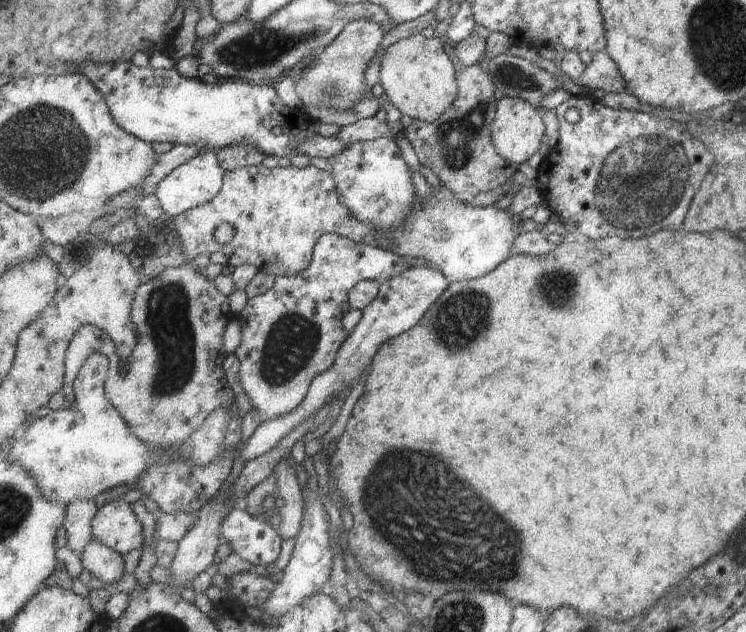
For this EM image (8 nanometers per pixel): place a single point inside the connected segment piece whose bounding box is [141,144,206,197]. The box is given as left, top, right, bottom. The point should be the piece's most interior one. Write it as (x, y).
(177, 156)

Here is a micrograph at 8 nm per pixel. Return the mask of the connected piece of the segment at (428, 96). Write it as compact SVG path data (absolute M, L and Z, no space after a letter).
M415 34L399 40L388 48L380 64L380 82L384 97L388 97L403 116L436 122L458 98L460 86L457 83L455 70L458 65L443 50L443 42L435 37L425 38L423 34Z

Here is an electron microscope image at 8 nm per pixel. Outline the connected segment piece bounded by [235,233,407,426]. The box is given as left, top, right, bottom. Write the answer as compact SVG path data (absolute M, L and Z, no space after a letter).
M329 233L317 242L312 265L308 270L293 277L277 276L271 290L248 300L246 307L239 313L242 341L235 354L240 364L241 388L255 414L260 415L261 426L297 410L297 406L301 406L308 397L315 378L333 368L341 348L348 341L343 318L352 309L349 292L359 282L373 281L381 284L401 276L406 271L406 263L407 258L377 244L357 243L339 234Z

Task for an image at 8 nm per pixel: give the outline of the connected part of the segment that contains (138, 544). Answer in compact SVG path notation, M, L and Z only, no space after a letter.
M124 501L111 502L101 507L92 523L95 540L125 556L137 548L144 551L144 526L132 506Z

